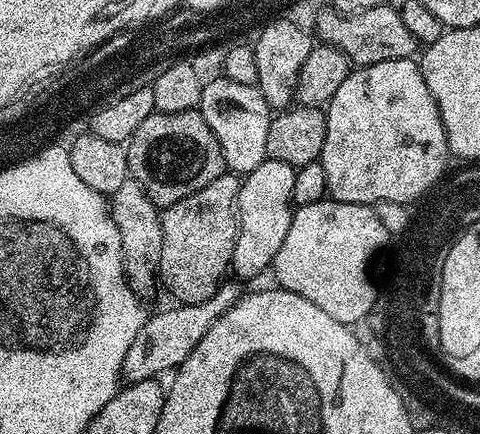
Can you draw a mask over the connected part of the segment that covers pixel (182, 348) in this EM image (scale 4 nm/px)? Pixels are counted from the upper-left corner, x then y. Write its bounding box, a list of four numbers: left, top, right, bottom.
[123,282,242,384]

